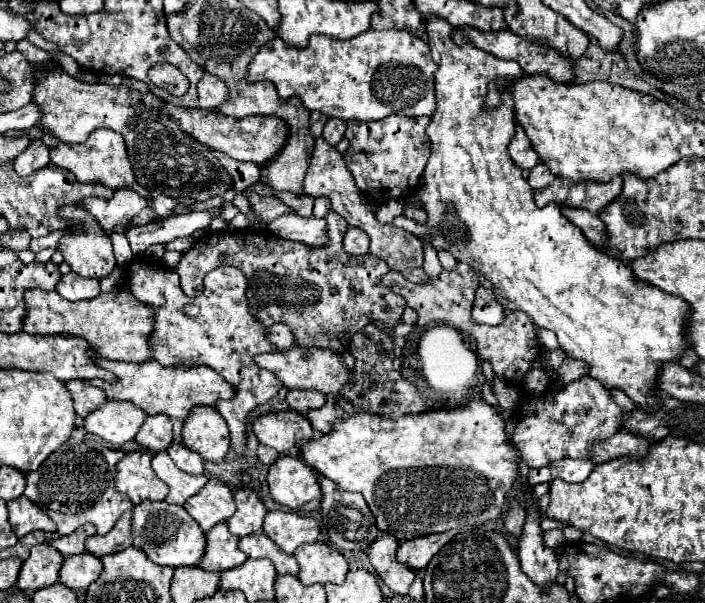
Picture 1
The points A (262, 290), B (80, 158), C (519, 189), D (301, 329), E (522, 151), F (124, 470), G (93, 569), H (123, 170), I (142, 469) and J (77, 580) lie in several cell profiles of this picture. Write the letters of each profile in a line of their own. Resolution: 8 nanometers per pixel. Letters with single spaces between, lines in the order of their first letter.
A D
B H
C
E
F I
G J

